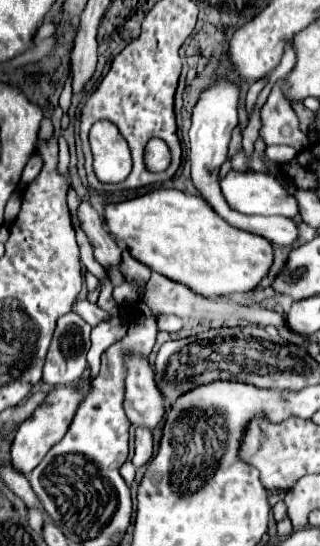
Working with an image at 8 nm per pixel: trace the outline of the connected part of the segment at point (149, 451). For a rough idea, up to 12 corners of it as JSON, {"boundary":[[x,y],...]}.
{"boundary":[[147,429],[135,431],[135,469],[153,457],[153,437]]}

